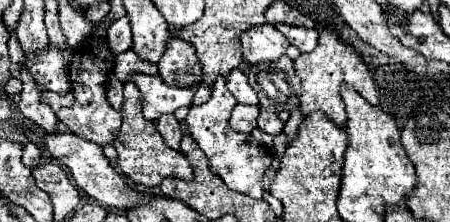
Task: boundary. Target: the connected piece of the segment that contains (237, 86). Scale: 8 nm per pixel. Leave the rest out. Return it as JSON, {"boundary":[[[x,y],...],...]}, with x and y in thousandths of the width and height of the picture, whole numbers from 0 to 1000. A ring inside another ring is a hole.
{"boundary":[[[518,311],[509,338],[504,338],[504,401],[513,410],[513,428],[540,464],[540,473],[571,473],[571,428],[567,410],[558,401],[553,365],[549,365],[549,338],[536,320],[536,311]]]}

